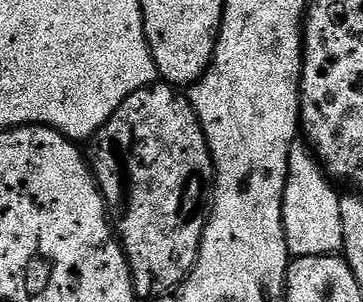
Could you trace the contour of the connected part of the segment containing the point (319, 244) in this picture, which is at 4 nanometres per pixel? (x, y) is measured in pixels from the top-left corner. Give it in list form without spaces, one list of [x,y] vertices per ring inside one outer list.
[[[303,143],[292,145],[283,196],[283,226],[287,236],[287,251],[292,258],[330,257],[342,250],[340,194],[335,193],[331,185],[334,185],[332,178],[327,176],[310,148]]]

